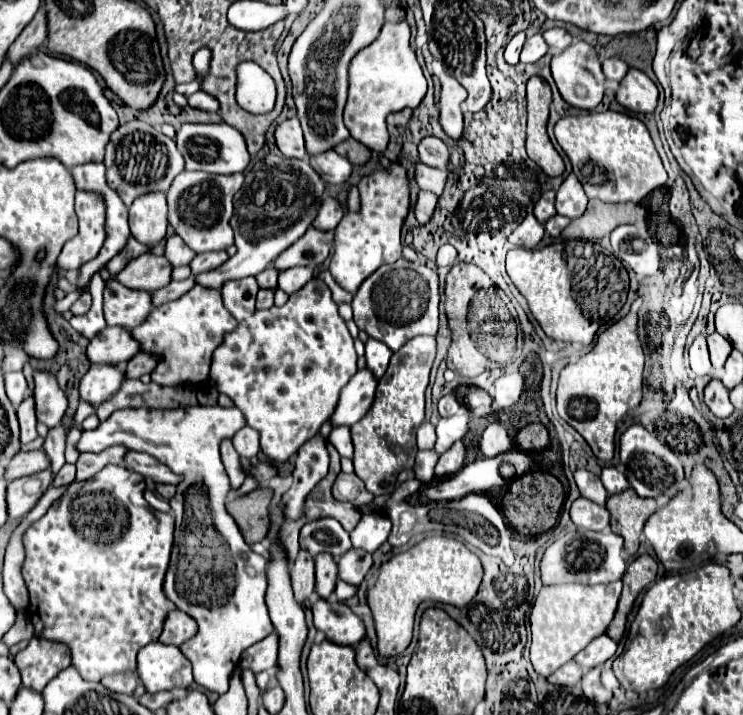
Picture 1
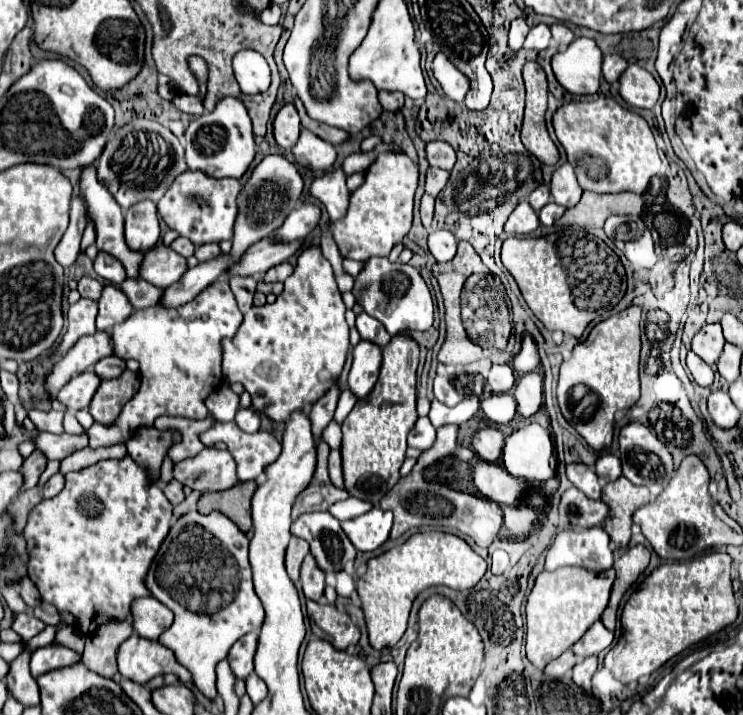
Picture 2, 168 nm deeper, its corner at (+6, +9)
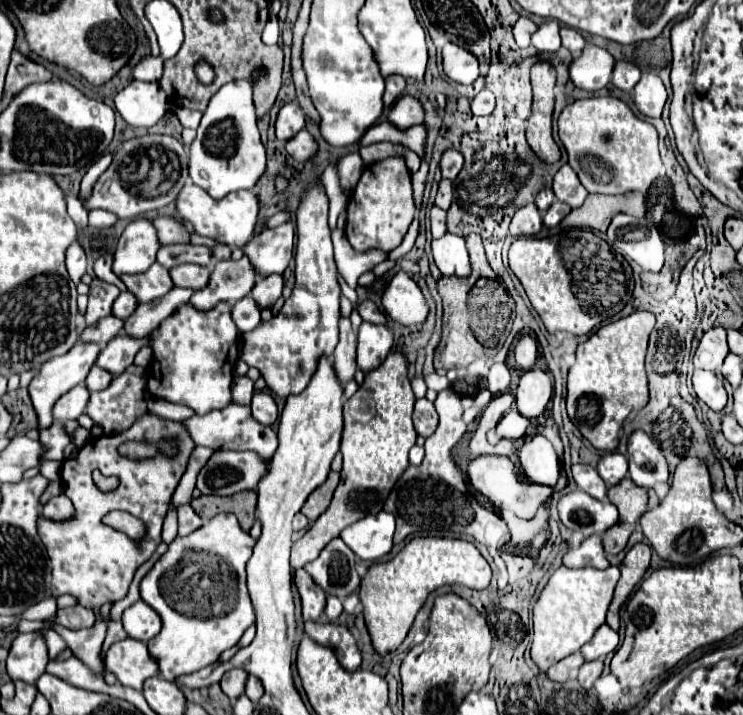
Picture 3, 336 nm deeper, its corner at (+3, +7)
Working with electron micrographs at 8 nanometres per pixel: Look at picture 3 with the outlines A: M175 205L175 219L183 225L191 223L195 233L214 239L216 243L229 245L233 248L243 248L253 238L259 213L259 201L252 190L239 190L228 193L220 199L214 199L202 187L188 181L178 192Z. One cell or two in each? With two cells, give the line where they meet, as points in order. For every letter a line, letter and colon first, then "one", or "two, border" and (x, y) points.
A: one

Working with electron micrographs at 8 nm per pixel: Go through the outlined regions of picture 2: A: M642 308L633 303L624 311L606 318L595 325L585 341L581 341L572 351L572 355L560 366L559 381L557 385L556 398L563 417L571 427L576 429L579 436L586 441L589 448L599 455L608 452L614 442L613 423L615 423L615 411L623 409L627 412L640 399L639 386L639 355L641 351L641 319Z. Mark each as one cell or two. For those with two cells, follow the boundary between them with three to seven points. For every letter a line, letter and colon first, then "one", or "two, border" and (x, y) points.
A: one

